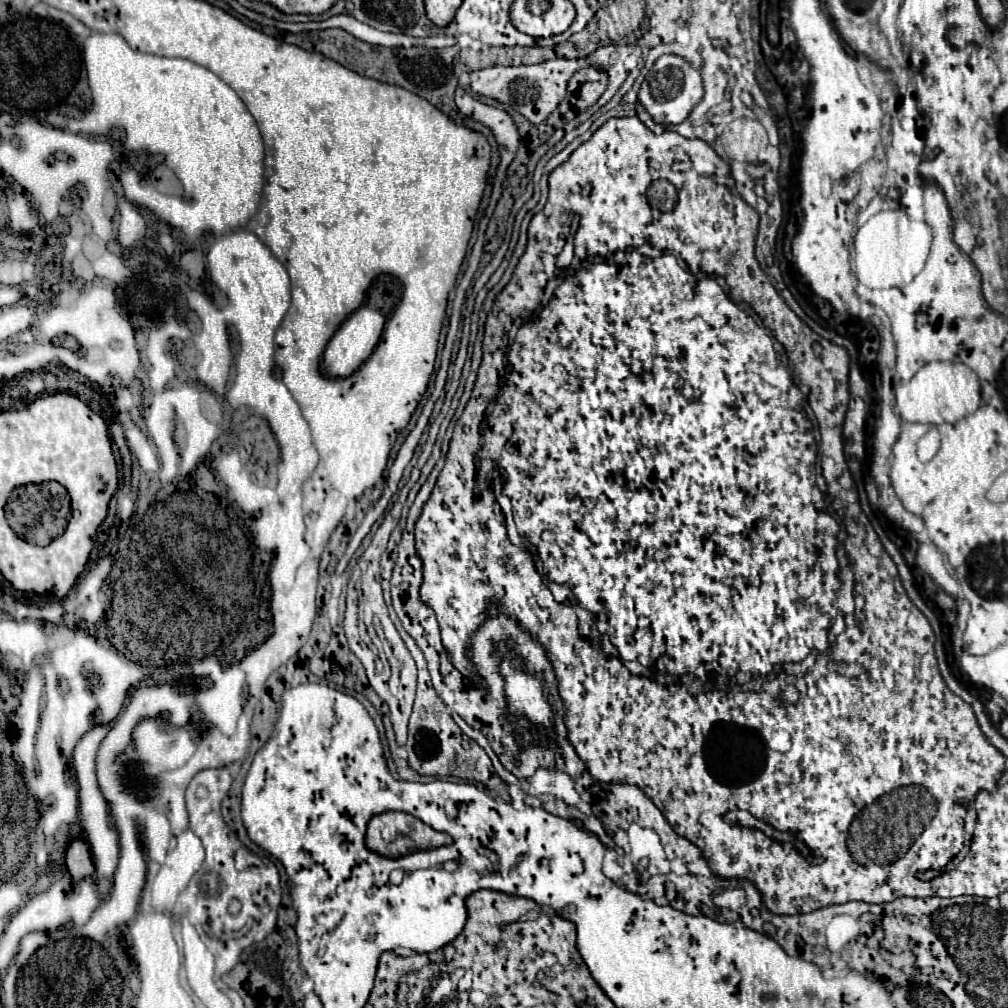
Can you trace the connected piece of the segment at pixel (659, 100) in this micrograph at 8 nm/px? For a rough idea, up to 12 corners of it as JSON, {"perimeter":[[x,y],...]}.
{"perimeter":[[678,55],[652,65],[638,101],[660,125],[682,123],[704,97]]}

